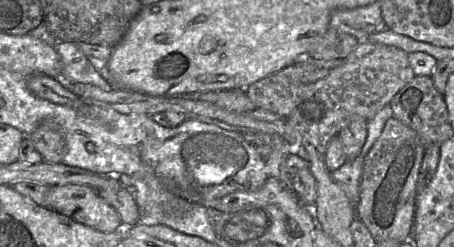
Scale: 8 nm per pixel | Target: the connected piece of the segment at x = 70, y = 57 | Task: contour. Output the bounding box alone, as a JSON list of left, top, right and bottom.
[56,41,113,90]

